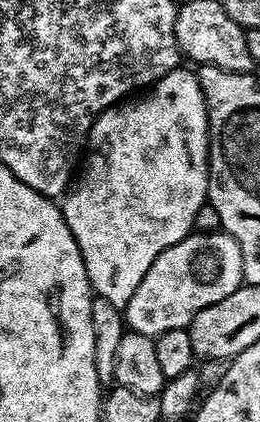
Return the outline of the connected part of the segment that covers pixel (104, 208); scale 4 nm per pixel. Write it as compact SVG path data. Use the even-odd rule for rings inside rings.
M179 65L144 93L138 94L136 97L126 98L124 101L108 107L91 125L83 167L84 163L85 169L81 177L78 176L77 185L75 183L62 200L61 208L64 213L64 220L67 221L68 228L71 229L72 236L75 237L76 244L79 245L90 287L100 298L111 301L113 305L123 309L129 303L131 295L135 293L135 289L139 287L143 277L147 277L147 269L151 265L155 265L155 257L171 245L185 239L194 230L193 223L201 211L201 206L204 208L207 203L209 193L209 118L207 117L205 98L197 80L196 70L185 65Z

